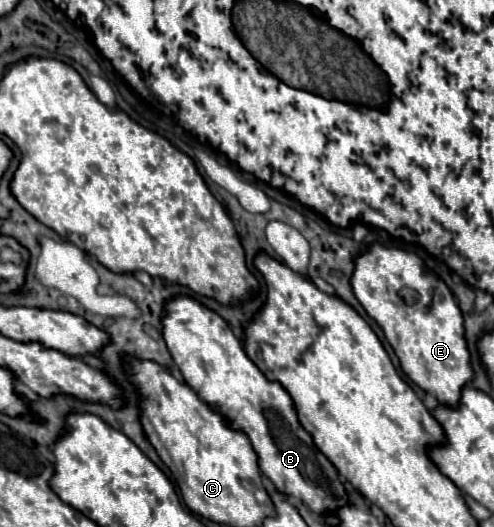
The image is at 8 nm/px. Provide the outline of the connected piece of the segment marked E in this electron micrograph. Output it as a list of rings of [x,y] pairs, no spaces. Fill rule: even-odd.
[[[373,244],[355,262],[351,286],[365,312],[379,324],[395,350],[401,370],[441,404],[459,406],[461,390],[473,380],[473,366],[465,340],[463,314],[447,284],[431,274],[417,254]],[[401,288],[415,290],[419,296],[417,302],[405,304],[399,296]]]

